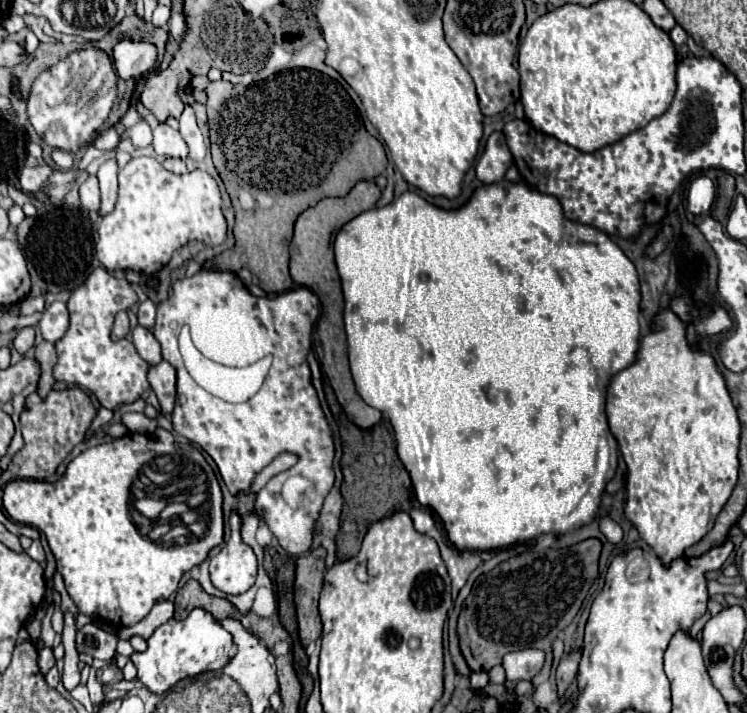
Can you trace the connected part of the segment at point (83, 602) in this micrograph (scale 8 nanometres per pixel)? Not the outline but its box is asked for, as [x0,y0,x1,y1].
[3,433,223,627]

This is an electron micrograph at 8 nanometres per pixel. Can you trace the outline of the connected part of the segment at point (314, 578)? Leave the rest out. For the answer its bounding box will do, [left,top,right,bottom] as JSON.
[295,549,325,647]

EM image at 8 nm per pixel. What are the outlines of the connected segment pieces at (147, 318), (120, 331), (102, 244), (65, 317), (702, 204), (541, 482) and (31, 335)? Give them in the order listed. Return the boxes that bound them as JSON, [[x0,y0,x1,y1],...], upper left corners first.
[[137,299,155,329],[111,311,129,339],[95,157,227,273],[39,301,69,343],[689,177,715,215],[333,181,641,551],[13,327,35,355]]

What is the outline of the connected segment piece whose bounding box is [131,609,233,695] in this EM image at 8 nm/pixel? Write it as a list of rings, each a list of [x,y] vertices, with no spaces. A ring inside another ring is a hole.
[[[193,609],[185,619],[169,619],[147,639],[143,653],[133,653],[131,661],[137,667],[139,681],[153,693],[165,693],[177,681],[195,677],[207,669],[223,667],[233,653],[231,635],[203,609]]]

